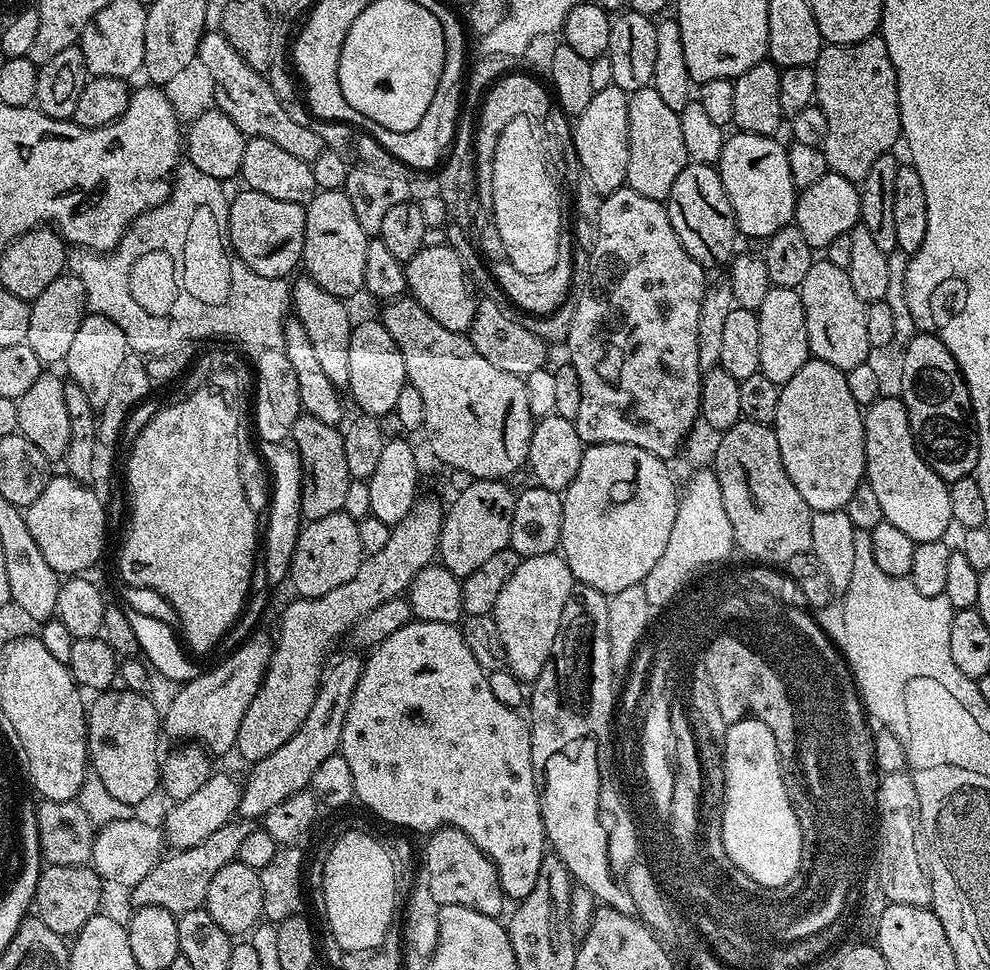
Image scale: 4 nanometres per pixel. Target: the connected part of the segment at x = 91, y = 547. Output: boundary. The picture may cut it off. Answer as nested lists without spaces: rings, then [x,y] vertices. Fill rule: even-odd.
[[[67,474],[59,475],[53,475],[46,482],[42,494],[38,494],[38,498],[34,498],[34,502],[30,502],[30,506],[23,509],[23,514],[30,535],[34,537],[34,542],[38,542],[38,550],[42,550],[42,558],[46,558],[48,565],[58,574],[71,578],[87,573],[87,568],[92,568],[99,562],[100,555],[104,552],[104,539],[108,536],[108,516],[104,513],[104,504],[100,501],[99,494],[91,492],[96,490],[87,483],[73,480]]]

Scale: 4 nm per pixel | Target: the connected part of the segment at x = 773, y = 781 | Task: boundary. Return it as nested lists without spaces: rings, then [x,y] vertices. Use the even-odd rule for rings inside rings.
[[[747,719],[731,721],[724,735],[724,813],[722,814],[722,842],[730,862],[742,870],[754,882],[767,888],[782,888],[792,878],[793,873],[800,871],[802,858],[802,832],[799,830],[798,818],[794,806],[788,797],[780,769],[778,746],[770,726],[761,720]]]

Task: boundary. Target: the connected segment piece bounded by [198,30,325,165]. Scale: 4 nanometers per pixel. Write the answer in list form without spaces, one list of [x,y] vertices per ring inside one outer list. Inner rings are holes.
[[[220,30],[212,31],[205,31],[201,38],[198,58],[213,78],[216,87],[215,107],[225,112],[230,122],[234,122],[234,126],[238,126],[238,130],[245,137],[266,138],[277,146],[282,146],[282,150],[294,154],[294,158],[311,165],[314,158],[318,158],[318,154],[325,150],[321,133],[312,126],[298,126],[298,122],[294,122],[294,118],[290,118],[290,114],[282,110],[282,102],[278,102],[267,75],[255,72],[249,64],[245,64],[242,54],[238,54],[238,50],[227,41]]]

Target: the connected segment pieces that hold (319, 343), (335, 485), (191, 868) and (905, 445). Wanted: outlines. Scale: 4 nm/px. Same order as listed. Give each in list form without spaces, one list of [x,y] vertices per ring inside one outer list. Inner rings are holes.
[[[301,278],[290,288],[290,308],[294,318],[302,322],[302,330],[306,330],[310,337],[314,355],[322,365],[326,378],[330,378],[330,382],[334,382],[334,386],[341,390],[347,389],[350,382],[350,338],[354,327],[354,320],[348,317],[348,308],[344,304],[347,303],[341,297],[326,294],[318,282],[307,278]]]
[[[301,414],[294,422],[290,444],[296,447],[296,452],[300,455],[300,514],[305,521],[326,518],[326,514],[334,514],[343,509],[346,502],[346,486],[350,479],[346,470],[346,453],[342,447],[343,437],[344,433],[337,425],[321,422],[307,414]]]
[[[236,823],[223,824],[218,830],[214,830],[214,834],[210,834],[210,838],[202,838],[198,846],[181,848],[173,851],[173,856],[168,854],[161,858],[154,870],[150,870],[150,874],[146,874],[146,878],[142,878],[142,882],[138,882],[130,890],[133,905],[136,908],[158,906],[162,910],[170,910],[177,914],[204,907],[206,889],[214,879],[214,874],[218,874],[222,866],[236,859],[238,846],[242,846],[246,834],[250,831],[247,823]]]
[[[884,394],[873,404],[867,405],[864,412],[864,467],[866,482],[874,486],[874,495],[878,497],[884,519],[890,522],[890,526],[898,526],[898,530],[903,530],[916,545],[943,540],[949,535],[948,527],[953,527],[954,524],[950,510],[949,485],[920,457],[910,430],[908,411],[899,395]]]

